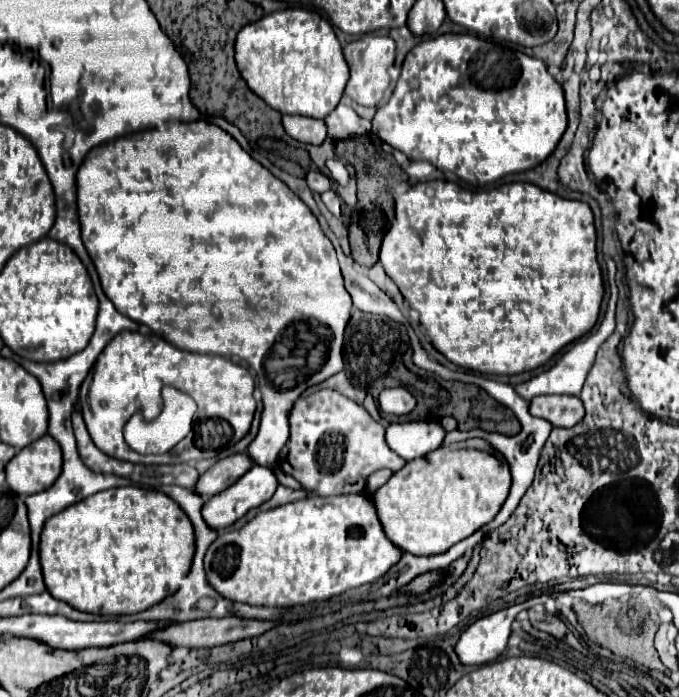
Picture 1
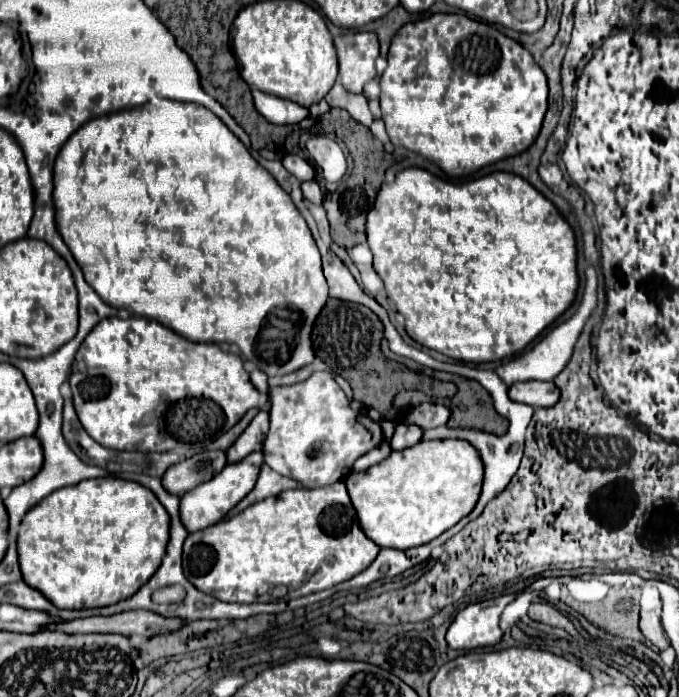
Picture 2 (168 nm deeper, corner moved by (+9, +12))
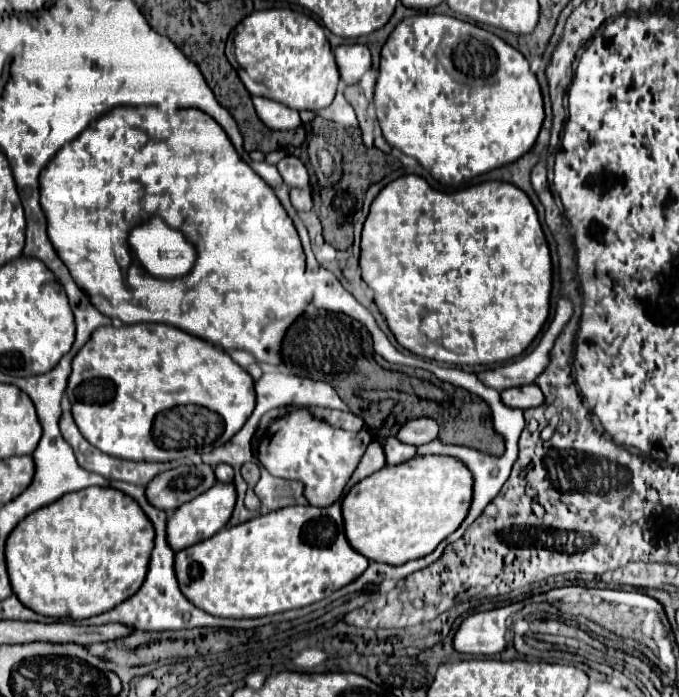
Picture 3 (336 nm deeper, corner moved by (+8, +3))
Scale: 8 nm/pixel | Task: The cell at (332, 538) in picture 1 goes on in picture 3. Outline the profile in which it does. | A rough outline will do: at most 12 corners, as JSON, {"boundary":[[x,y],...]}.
{"boundary":[[367,447],[339,501],[293,505],[175,555],[215,617],[299,609],[369,567],[341,501],[385,467]]}

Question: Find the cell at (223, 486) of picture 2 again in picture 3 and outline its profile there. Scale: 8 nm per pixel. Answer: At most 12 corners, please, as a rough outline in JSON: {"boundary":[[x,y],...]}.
{"boundary":[[215,483],[167,521],[175,551],[215,535],[235,507],[235,485]]}

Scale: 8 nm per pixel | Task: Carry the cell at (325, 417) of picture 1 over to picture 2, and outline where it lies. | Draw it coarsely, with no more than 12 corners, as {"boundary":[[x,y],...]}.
{"boundary":[[330,372],[272,388],[264,462],[304,488],[382,442]]}

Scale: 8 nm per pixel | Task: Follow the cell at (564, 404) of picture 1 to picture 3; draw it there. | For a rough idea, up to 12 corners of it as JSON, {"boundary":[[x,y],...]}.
{"boundary":[[537,385],[511,387],[501,393],[507,407],[531,409],[545,397]]}

